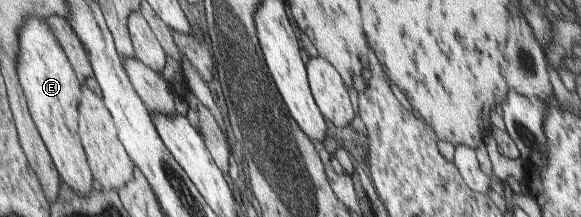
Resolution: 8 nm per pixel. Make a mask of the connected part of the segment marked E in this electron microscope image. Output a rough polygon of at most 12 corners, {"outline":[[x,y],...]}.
{"outline":[[47,20],[20,30],[18,76],[61,180],[92,190],[84,83]]}

